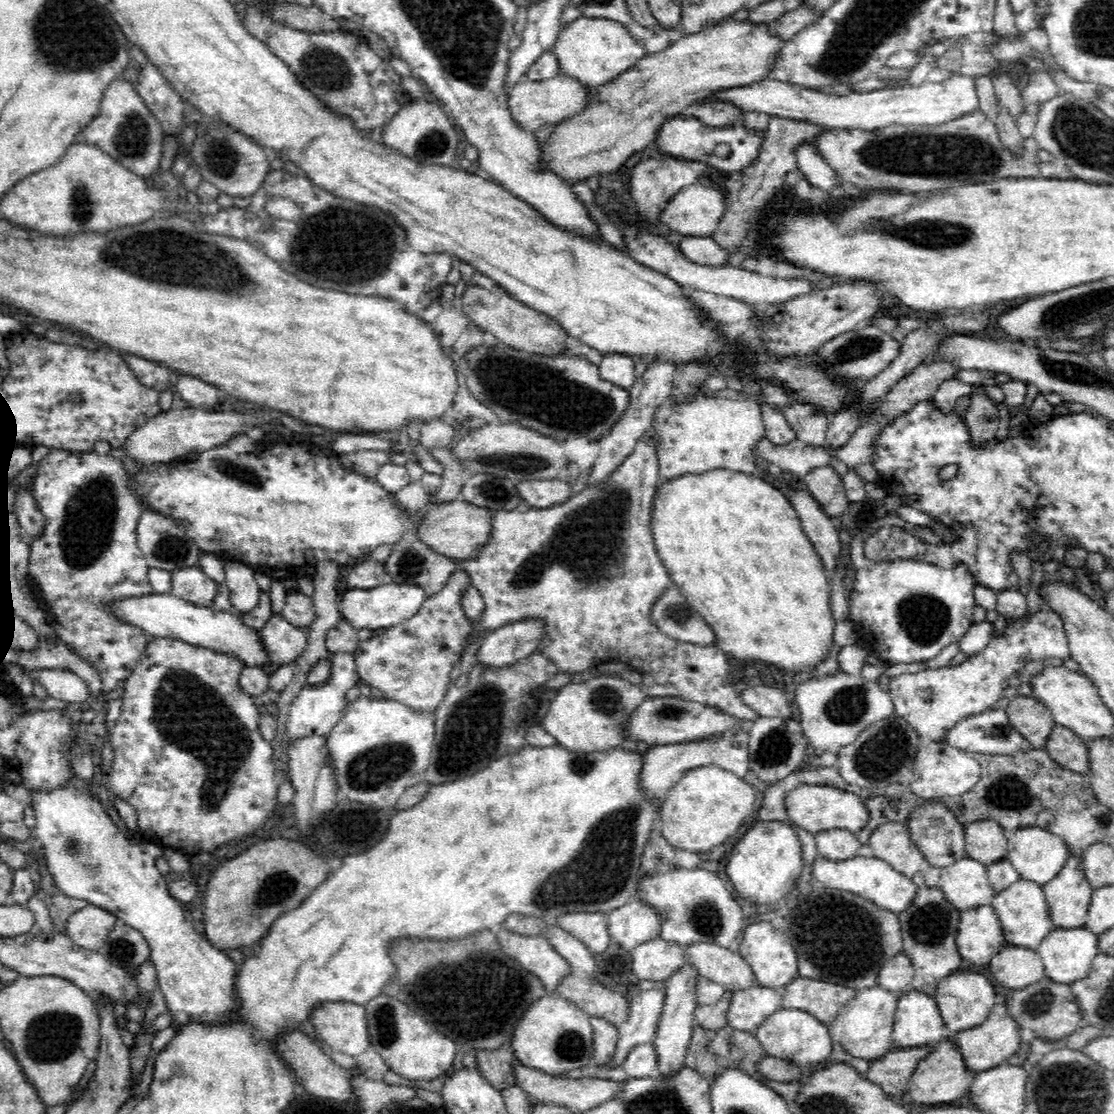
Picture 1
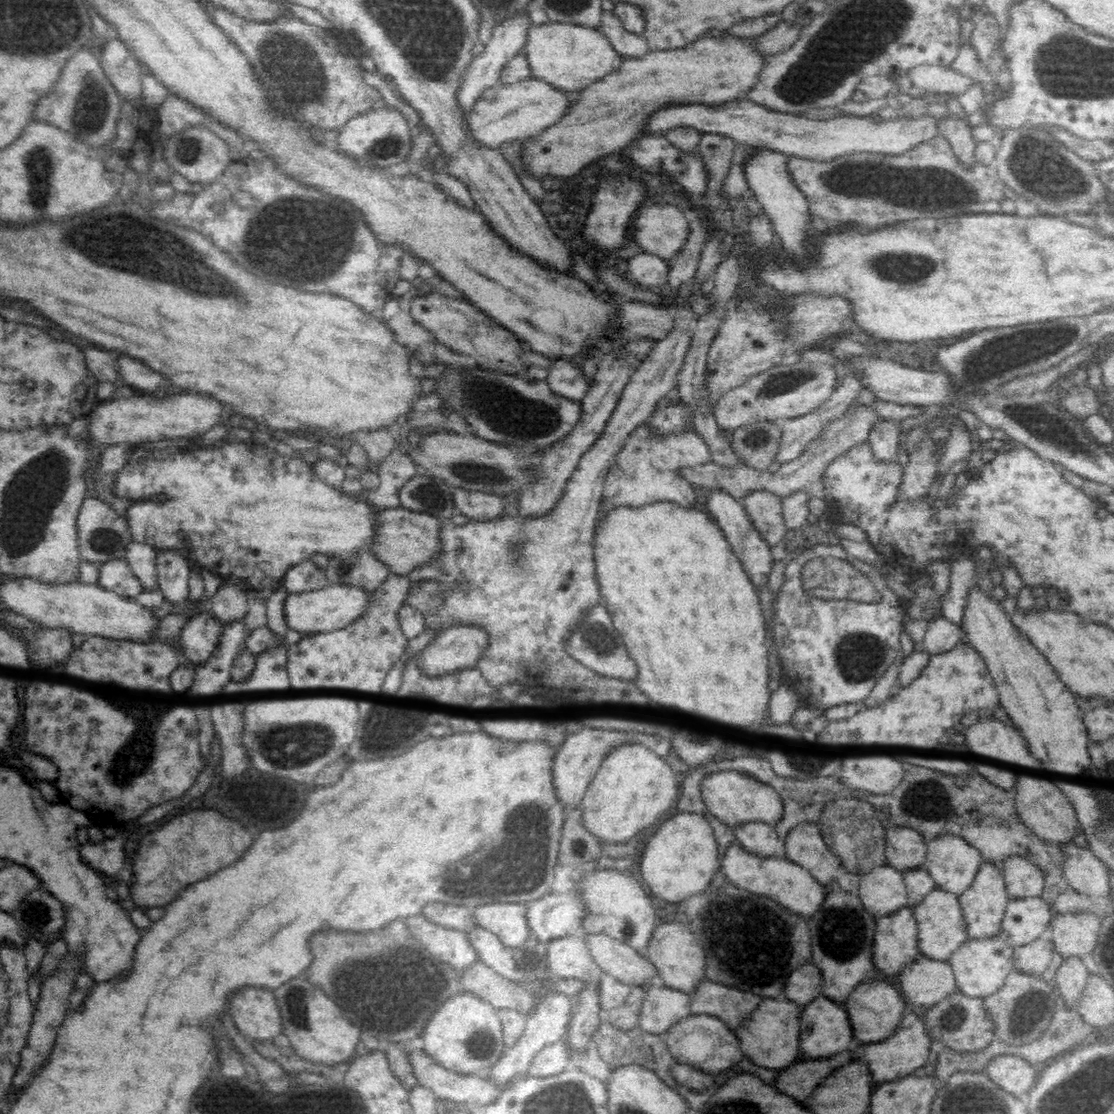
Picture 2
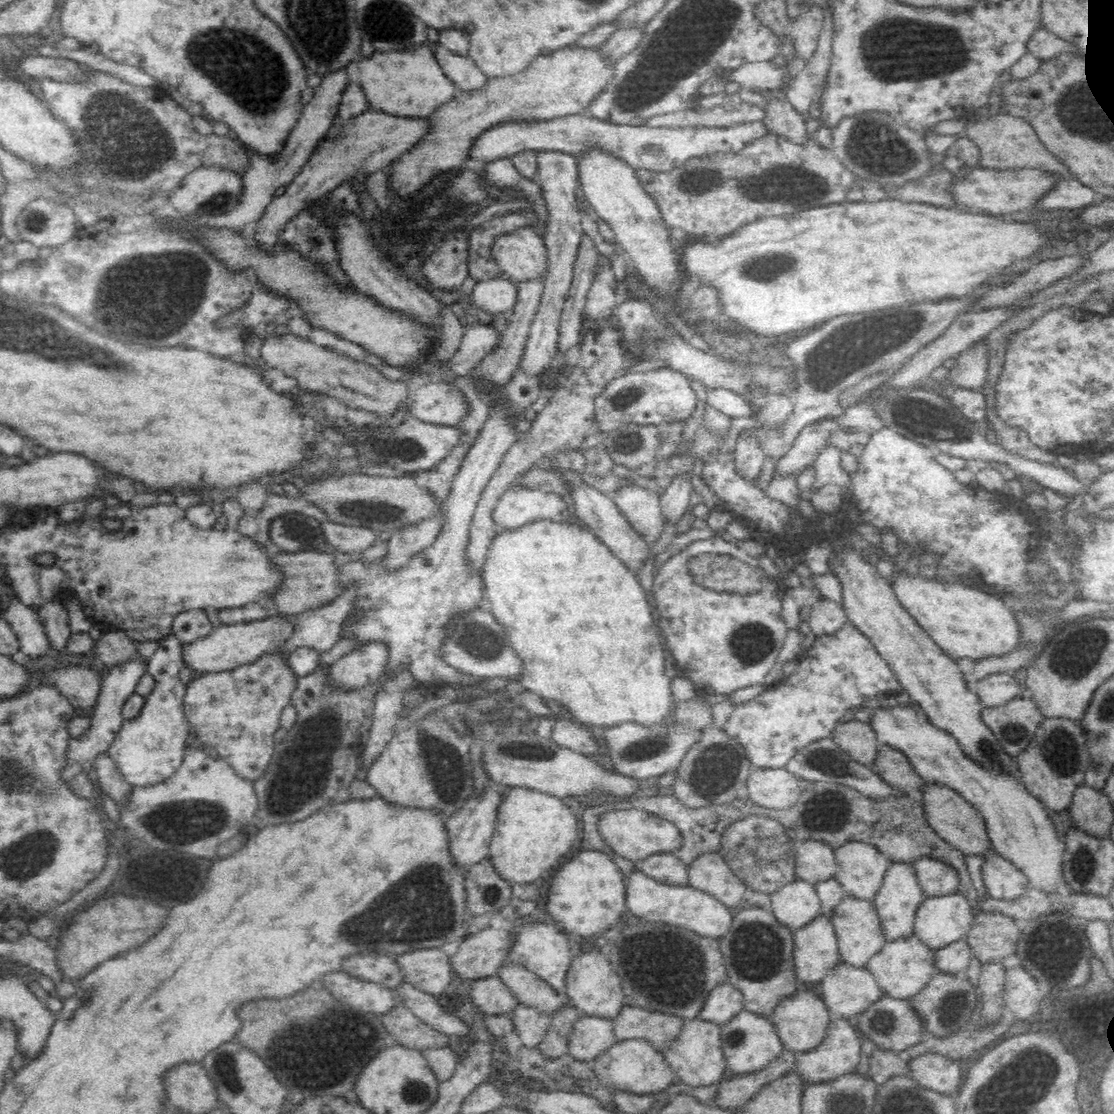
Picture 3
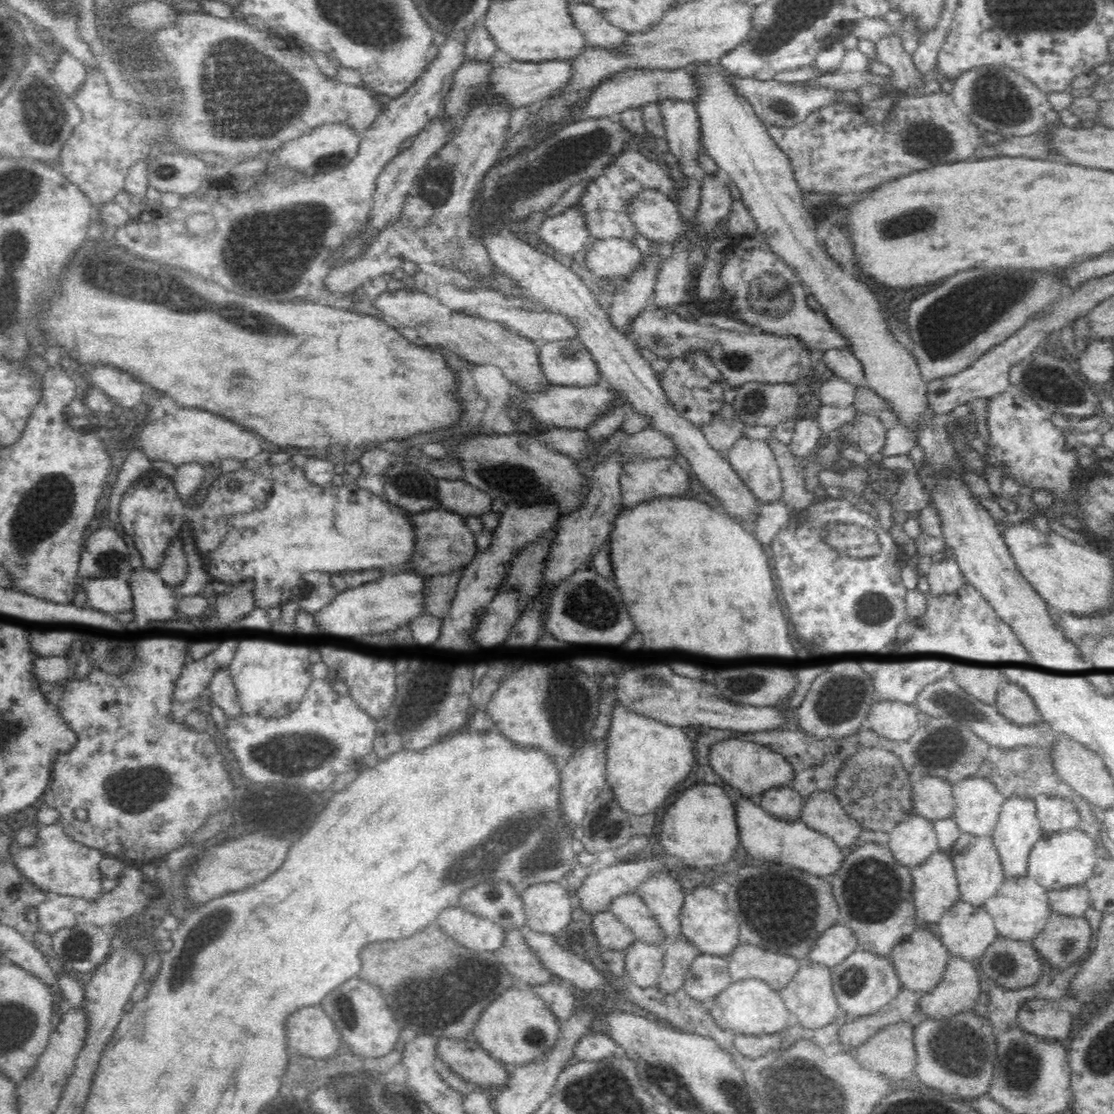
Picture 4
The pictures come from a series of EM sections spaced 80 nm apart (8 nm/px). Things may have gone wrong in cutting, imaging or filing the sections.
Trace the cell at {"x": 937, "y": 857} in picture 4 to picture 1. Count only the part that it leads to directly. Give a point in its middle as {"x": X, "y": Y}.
{"x": 980, "y": 937}

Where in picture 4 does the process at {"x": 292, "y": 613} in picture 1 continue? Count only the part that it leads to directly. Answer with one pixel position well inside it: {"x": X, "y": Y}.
{"x": 232, "y": 604}

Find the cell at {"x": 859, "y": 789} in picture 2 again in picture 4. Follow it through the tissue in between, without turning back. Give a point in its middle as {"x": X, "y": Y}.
{"x": 895, "y": 721}

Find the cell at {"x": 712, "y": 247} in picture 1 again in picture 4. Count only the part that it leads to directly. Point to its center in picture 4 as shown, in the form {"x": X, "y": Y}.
{"x": 612, "y": 258}

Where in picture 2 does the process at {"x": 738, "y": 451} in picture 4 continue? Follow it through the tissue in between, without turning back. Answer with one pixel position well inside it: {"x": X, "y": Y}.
{"x": 765, "y": 510}

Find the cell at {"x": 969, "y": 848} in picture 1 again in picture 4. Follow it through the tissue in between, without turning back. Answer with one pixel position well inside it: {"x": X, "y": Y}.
{"x": 933, "y": 797}

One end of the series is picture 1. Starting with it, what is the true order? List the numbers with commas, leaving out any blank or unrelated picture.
1, 2, 3, 4

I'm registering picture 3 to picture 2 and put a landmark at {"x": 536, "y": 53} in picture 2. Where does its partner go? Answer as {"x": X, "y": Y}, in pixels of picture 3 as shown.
{"x": 366, "y": 90}

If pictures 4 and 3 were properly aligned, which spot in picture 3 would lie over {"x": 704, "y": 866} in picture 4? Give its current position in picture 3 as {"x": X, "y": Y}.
{"x": 588, "y": 926}

